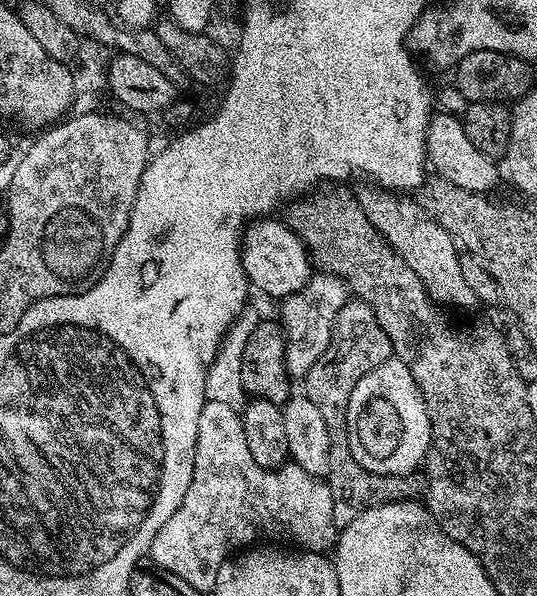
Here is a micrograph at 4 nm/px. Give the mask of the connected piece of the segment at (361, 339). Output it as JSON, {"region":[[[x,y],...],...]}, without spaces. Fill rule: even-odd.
{"region":[[[350,300],[336,316],[327,350],[316,360],[304,379],[304,396],[316,404],[324,424],[328,424],[330,451],[324,481],[332,492],[334,524],[339,528],[352,524],[356,516],[363,514],[370,506],[379,505],[384,498],[378,487],[379,475],[368,472],[368,468],[361,466],[350,451],[348,400],[352,396],[352,388],[356,388],[356,384],[360,384],[360,380],[364,380],[372,368],[384,364],[391,357],[390,341],[384,328],[380,328],[372,308],[364,301]]]}

